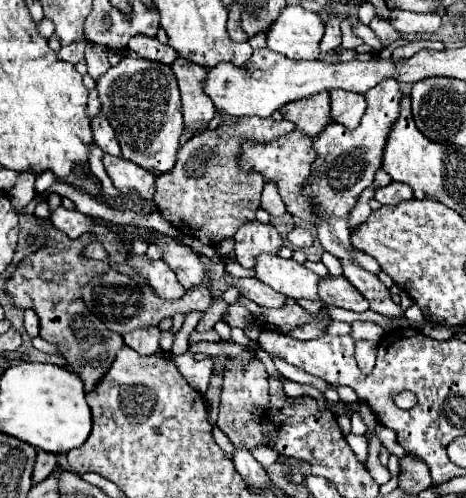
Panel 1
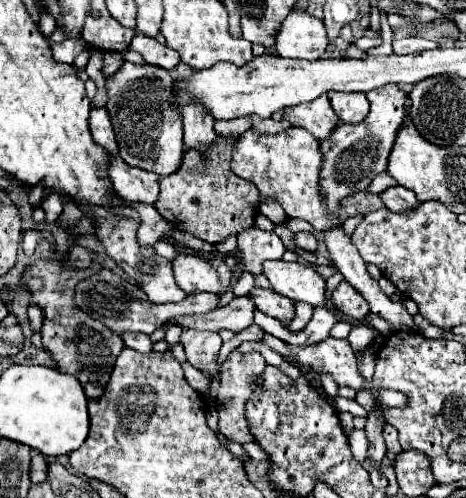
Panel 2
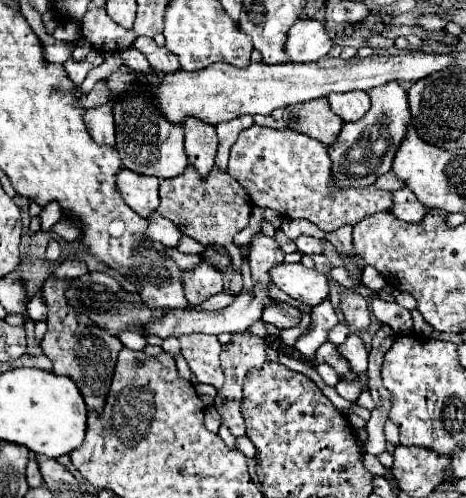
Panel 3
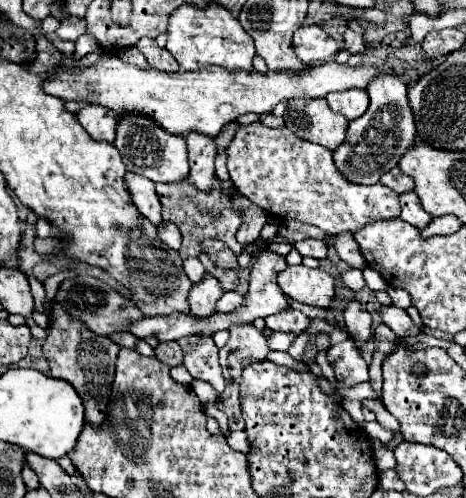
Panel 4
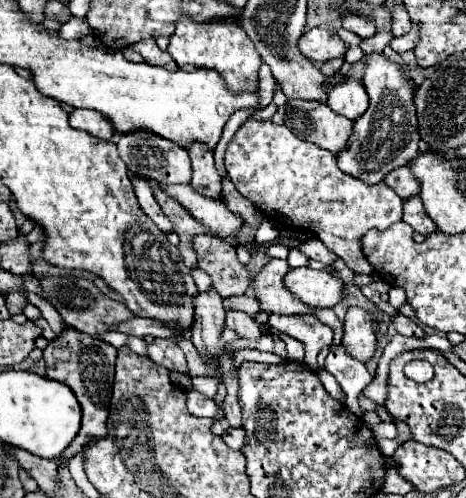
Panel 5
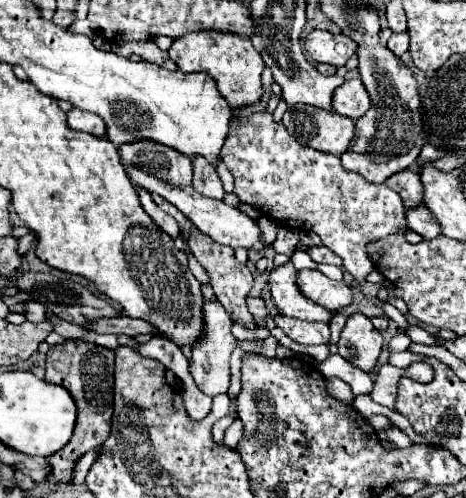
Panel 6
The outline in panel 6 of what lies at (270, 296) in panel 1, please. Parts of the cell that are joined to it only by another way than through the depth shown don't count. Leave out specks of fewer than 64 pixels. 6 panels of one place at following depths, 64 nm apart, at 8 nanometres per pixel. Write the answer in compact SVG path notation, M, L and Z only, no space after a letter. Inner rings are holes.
M276 316L278 328L284 330L286 336L292 340L308 346L308 344L328 344L330 340L330 326L328 324L312 324L304 320L292 320L286 316Z

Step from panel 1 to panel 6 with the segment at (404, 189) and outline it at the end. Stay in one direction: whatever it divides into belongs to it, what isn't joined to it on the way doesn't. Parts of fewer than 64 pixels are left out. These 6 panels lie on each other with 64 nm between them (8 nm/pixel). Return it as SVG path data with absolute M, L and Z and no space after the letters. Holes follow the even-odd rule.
M418 206L410 212L406 212L406 220L408 220L408 228L418 232L424 240L432 240L436 236L442 234L440 224L436 222L436 218L428 212L426 206Z

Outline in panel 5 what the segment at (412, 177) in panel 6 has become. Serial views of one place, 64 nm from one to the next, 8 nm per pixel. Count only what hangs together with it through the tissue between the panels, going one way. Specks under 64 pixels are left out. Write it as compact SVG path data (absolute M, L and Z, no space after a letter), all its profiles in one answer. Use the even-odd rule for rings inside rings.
M396 168L394 172L390 172L384 182L400 196L400 198L410 198L410 196L418 196L420 194L420 182L416 180L416 176L408 170L408 168Z

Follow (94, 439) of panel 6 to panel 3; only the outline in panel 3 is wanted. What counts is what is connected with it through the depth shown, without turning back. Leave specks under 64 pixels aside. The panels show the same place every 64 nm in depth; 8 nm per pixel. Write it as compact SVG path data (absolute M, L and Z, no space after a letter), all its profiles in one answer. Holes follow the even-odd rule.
M48 276L44 286L40 288L44 292L44 302L48 306L48 332L44 340L40 342L42 352L52 360L54 374L68 376L78 386L88 410L102 412L106 404L106 396L110 390L110 382L114 376L114 366L118 352L122 350L122 342L104 332L102 328L96 328L86 316L80 316L72 306L64 300L64 288L68 288L70 280L58 280L54 276Z

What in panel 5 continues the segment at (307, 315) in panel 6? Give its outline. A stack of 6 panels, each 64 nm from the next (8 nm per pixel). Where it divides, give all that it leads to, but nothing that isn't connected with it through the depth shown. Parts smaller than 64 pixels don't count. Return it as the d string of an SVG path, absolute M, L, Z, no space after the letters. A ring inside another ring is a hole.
M272 258L262 268L262 272L254 278L256 296L258 296L262 310L272 312L272 314L286 314L286 316L294 316L294 314L312 314L314 316L316 308L304 304L286 288L284 276L288 272L290 272L290 266L286 260Z

